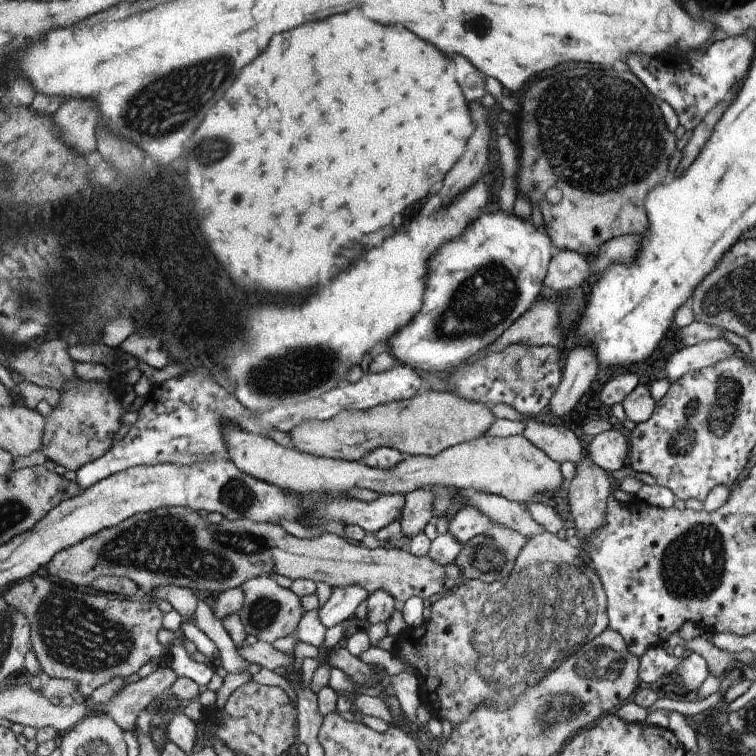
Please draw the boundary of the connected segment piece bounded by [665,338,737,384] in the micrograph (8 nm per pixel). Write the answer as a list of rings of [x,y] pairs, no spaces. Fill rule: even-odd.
[[[707,340],[699,342],[691,348],[683,348],[669,356],[665,362],[665,378],[673,384],[687,372],[697,372],[707,366],[717,366],[719,362],[731,358],[735,354],[735,346],[727,340]]]

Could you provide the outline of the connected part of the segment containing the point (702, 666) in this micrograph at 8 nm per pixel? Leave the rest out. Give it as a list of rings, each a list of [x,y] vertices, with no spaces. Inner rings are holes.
[[[689,654],[685,656],[677,668],[669,674],[669,682],[673,682],[673,686],[677,688],[677,692],[693,692],[699,690],[699,686],[703,684],[703,680],[707,678],[707,662],[703,656],[699,654]]]

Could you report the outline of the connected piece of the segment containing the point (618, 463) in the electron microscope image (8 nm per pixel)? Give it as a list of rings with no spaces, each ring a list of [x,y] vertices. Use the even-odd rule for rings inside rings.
[[[611,428],[607,432],[601,432],[601,434],[593,436],[593,440],[589,442],[589,446],[587,446],[585,452],[603,470],[613,472],[613,470],[623,468],[627,450],[629,450],[627,432],[623,432],[621,428]]]

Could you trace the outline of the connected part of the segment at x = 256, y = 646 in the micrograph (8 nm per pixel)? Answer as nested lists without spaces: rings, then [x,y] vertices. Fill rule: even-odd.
[[[245,640],[245,644],[239,648],[245,660],[251,662],[253,668],[267,668],[267,670],[277,670],[277,668],[289,668],[293,664],[293,654],[283,654],[271,646],[271,642],[263,640]]]

